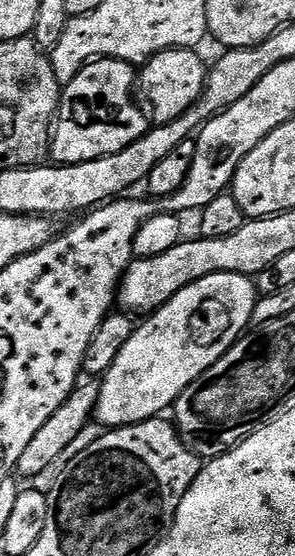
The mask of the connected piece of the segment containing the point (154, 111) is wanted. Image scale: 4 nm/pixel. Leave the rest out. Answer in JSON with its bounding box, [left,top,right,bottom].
[136,48,208,125]

